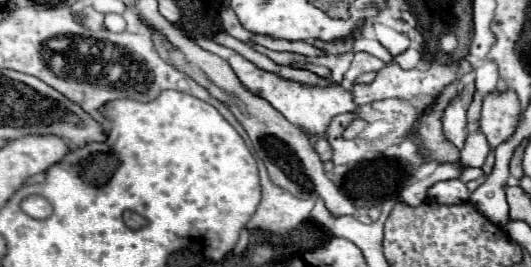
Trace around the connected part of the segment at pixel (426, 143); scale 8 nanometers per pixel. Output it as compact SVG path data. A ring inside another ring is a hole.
M455 80L455 82L447 84L441 90L441 96L437 96L437 104L431 108L429 114L423 116L421 124L417 126L417 136L419 136L419 140L423 144L423 148L429 152L429 158L433 162L439 162L439 164L443 164L443 162L457 164L461 160L459 158L459 150L443 138L443 134L441 134L441 122L439 122L439 116L441 116L445 104L459 92L457 84L459 82Z

